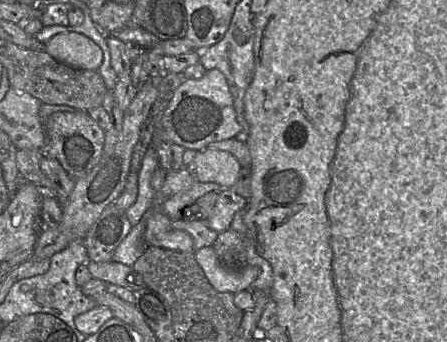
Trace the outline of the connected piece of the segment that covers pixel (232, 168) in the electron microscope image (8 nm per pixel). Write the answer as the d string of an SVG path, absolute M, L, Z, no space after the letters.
M205 148L195 156L195 178L199 182L231 188L238 179L240 169L237 159L227 151Z

